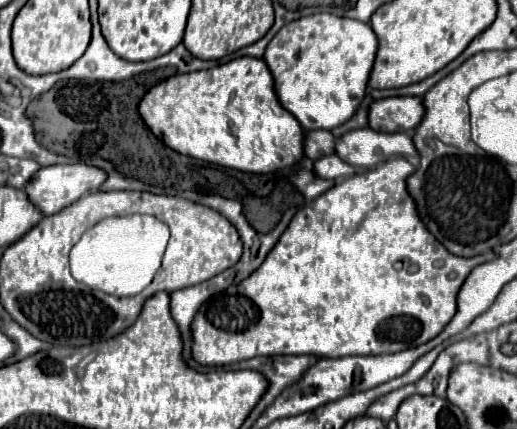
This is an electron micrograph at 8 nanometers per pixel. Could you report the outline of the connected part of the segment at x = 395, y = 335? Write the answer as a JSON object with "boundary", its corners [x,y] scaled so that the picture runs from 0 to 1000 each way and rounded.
{"boundary":[[[760,366],[749,371],[745,380],[729,385],[725,394],[698,403],[698,408],[683,408],[675,417],[667,417],[656,431],[644,431],[644,441],[629,445],[625,455],[617,455],[609,469],[602,469],[594,483],[582,483],[559,529],[547,538],[547,548],[540,552],[540,562],[532,566],[532,576],[520,585],[520,594],[513,599],[513,608],[505,613],[501,627],[493,627],[474,655],[466,655],[462,664],[447,664],[435,678],[412,688],[408,697],[400,697],[385,725],[373,739],[369,753],[369,786],[373,786],[373,804],[369,804],[369,832],[389,846],[389,851],[443,851],[443,846],[458,846],[470,837],[485,837],[485,832],[528,832],[528,828],[609,828],[609,832],[667,832],[667,828],[737,828],[737,823],[768,823],[779,814],[795,814],[807,804],[818,804],[826,795],[834,795],[838,786],[845,786],[861,758],[872,748],[872,739],[884,725],[884,678],[896,664],[899,646],[930,613],[950,608],[957,599],[957,590],[934,590],[934,594],[919,594],[919,599],[884,599],[876,590],[865,590],[865,580],[857,580],[857,571],[849,571],[834,543],[826,543],[826,529],[818,524],[818,515],[810,515],[810,501],[803,497],[803,473],[795,469],[795,459],[787,459],[787,436],[783,436],[783,417],[803,399],[803,389],[779,371],[779,366]]]}

